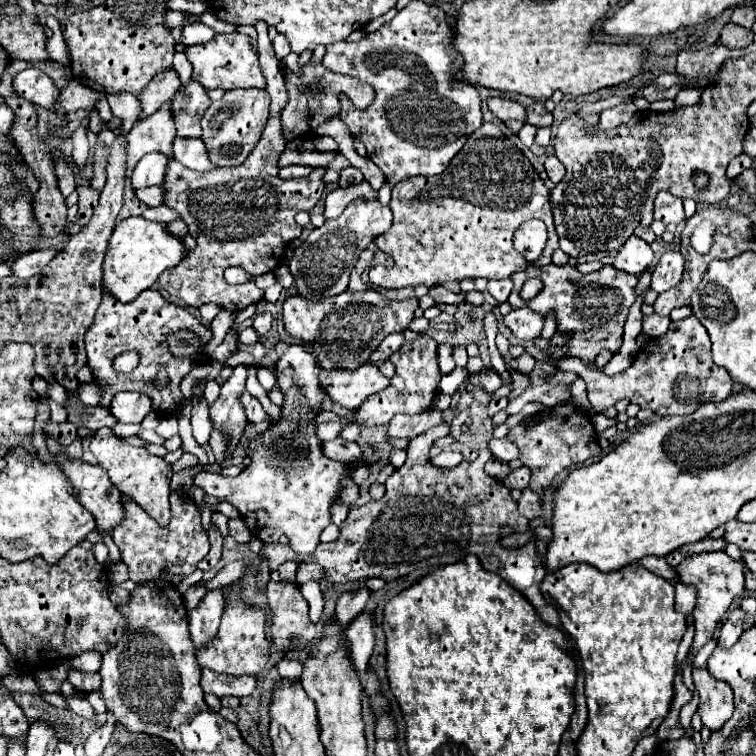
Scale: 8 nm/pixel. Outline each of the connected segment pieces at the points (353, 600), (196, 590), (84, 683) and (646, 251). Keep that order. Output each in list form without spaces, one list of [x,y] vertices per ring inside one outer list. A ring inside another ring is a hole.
[[[366,587],[358,589],[358,591],[346,591],[338,597],[336,601],[336,613],[334,613],[334,621],[340,627],[348,627],[352,623],[352,619],[364,609],[366,601],[370,597],[370,591]]]
[[[192,585],[186,593],[184,593],[184,601],[186,601],[186,609],[188,611],[192,611],[202,599],[204,599],[204,595],[208,593],[208,589],[206,587],[202,587],[202,585]]]
[[[70,671],[68,681],[82,693],[92,693],[100,689],[100,673],[82,673],[82,671]]]
[[[630,237],[626,241],[626,245],[618,251],[618,257],[614,261],[614,267],[626,273],[634,273],[640,275],[642,271],[646,271],[654,261],[654,251],[650,249],[650,245],[640,239],[640,237]]]

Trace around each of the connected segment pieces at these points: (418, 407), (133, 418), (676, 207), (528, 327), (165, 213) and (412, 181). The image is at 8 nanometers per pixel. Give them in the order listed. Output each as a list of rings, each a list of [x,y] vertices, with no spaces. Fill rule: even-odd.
[[[420,335],[418,339],[406,341],[392,357],[390,361],[396,367],[394,377],[390,379],[390,387],[368,397],[368,401],[364,401],[352,415],[336,415],[330,411],[322,411],[316,417],[316,431],[318,437],[322,437],[322,441],[328,439],[336,439],[340,435],[340,431],[350,425],[364,425],[364,427],[380,427],[380,425],[388,425],[390,419],[398,413],[406,413],[406,415],[420,415],[430,411],[432,403],[438,397],[438,381],[440,381],[440,371],[436,365],[436,341],[428,335]]]
[[[122,391],[112,397],[110,413],[120,423],[142,423],[146,413],[150,413],[150,405],[152,405],[152,401],[146,395]]]
[[[662,191],[656,197],[656,201],[654,201],[654,219],[662,221],[664,225],[686,221],[684,207],[682,207],[682,199],[680,197],[674,197],[672,193]]]
[[[525,304],[516,311],[510,311],[504,317],[504,325],[514,333],[514,337],[522,341],[534,341],[544,325],[544,317],[534,313],[530,307]]]
[[[160,205],[160,207],[154,207],[154,209],[146,209],[142,215],[148,221],[156,221],[156,223],[168,223],[168,221],[178,219],[178,213],[174,209],[168,209],[166,205]]]
[[[484,123],[480,129],[476,129],[464,143],[464,149],[460,149],[460,153],[452,159],[448,169],[440,173],[440,177],[410,177],[408,181],[400,181],[392,189],[390,209],[394,213],[392,227],[384,235],[376,237],[374,243],[380,251],[394,259],[394,267],[370,269],[370,283],[380,289],[400,289],[418,283],[432,287],[478,277],[506,279],[512,273],[532,265],[524,259],[524,255],[516,253],[512,245],[514,231],[528,219],[540,219],[548,227],[548,243],[544,253],[536,259],[536,267],[548,265],[552,261],[552,253],[558,249],[548,187],[542,183],[524,153],[508,137],[504,137],[494,123]]]

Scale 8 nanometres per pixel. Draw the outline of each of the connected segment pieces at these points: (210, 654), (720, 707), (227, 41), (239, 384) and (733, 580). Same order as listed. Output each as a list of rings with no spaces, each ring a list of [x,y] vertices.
[[[232,587],[230,591],[230,601],[226,603],[224,615],[222,615],[222,623],[220,629],[216,633],[216,637],[196,653],[198,665],[212,669],[216,673],[224,673],[224,675],[258,675],[264,673],[266,663],[270,659],[270,643],[266,639],[264,633],[266,627],[266,613],[262,609],[256,607],[248,607],[244,601],[240,601],[240,587]]]
[[[708,669],[692,671],[696,691],[700,695],[700,717],[710,731],[718,731],[734,711],[734,695],[726,681],[716,681]]]
[[[230,33],[230,35],[214,35],[210,41],[186,47],[186,57],[192,63],[192,79],[202,83],[204,89],[236,89],[236,87],[266,87],[262,69],[258,65],[258,57],[250,45],[248,35]]]
[[[246,365],[234,367],[232,377],[222,385],[220,397],[214,403],[210,403],[210,421],[218,429],[222,429],[222,433],[228,439],[224,459],[232,457],[236,445],[240,443],[240,439],[244,435],[244,427],[248,423],[244,407],[240,405],[240,395],[246,391],[246,387],[244,387],[246,375],[248,375]]]
[[[714,551],[714,553],[698,553],[698,555],[686,557],[676,567],[676,573],[684,585],[692,585],[698,591],[696,607],[692,611],[692,621],[694,621],[694,629],[696,629],[692,649],[694,649],[694,653],[698,653],[700,647],[712,639],[716,625],[724,619],[730,605],[744,593],[744,565],[742,565],[742,561],[730,559],[724,551]]]

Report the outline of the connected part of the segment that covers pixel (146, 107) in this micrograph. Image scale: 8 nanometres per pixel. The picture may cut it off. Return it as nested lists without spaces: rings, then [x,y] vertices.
[[[168,69],[160,75],[156,75],[148,85],[146,91],[140,93],[138,101],[140,101],[140,117],[138,121],[142,121],[144,117],[150,117],[152,113],[156,113],[166,101],[170,101],[174,97],[174,93],[182,89],[182,83],[176,75],[174,69]]]

